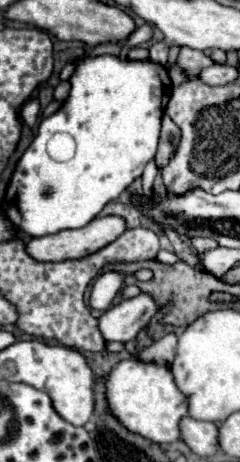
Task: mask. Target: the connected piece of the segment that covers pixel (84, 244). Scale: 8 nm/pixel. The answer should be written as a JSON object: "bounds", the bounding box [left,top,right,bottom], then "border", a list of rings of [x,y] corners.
{"bounds":[28,216,126,262],"border":[[[98,216],[84,228],[56,232],[52,236],[32,238],[28,242],[28,254],[40,262],[60,262],[68,258],[88,256],[106,244],[114,242],[126,230],[126,222],[120,216]]]}

